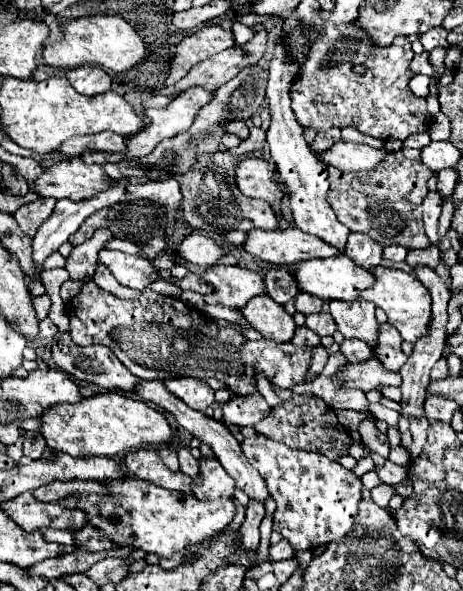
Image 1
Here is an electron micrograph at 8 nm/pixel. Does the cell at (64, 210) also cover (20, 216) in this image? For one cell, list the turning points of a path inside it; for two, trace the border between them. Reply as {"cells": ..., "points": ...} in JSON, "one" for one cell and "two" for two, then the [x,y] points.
{"cells":"two","points":[[32,238],[35,237],[35,235],[37,234],[39,227],[51,216],[51,213],[53,212],[55,205],[57,204],[57,200]]}

